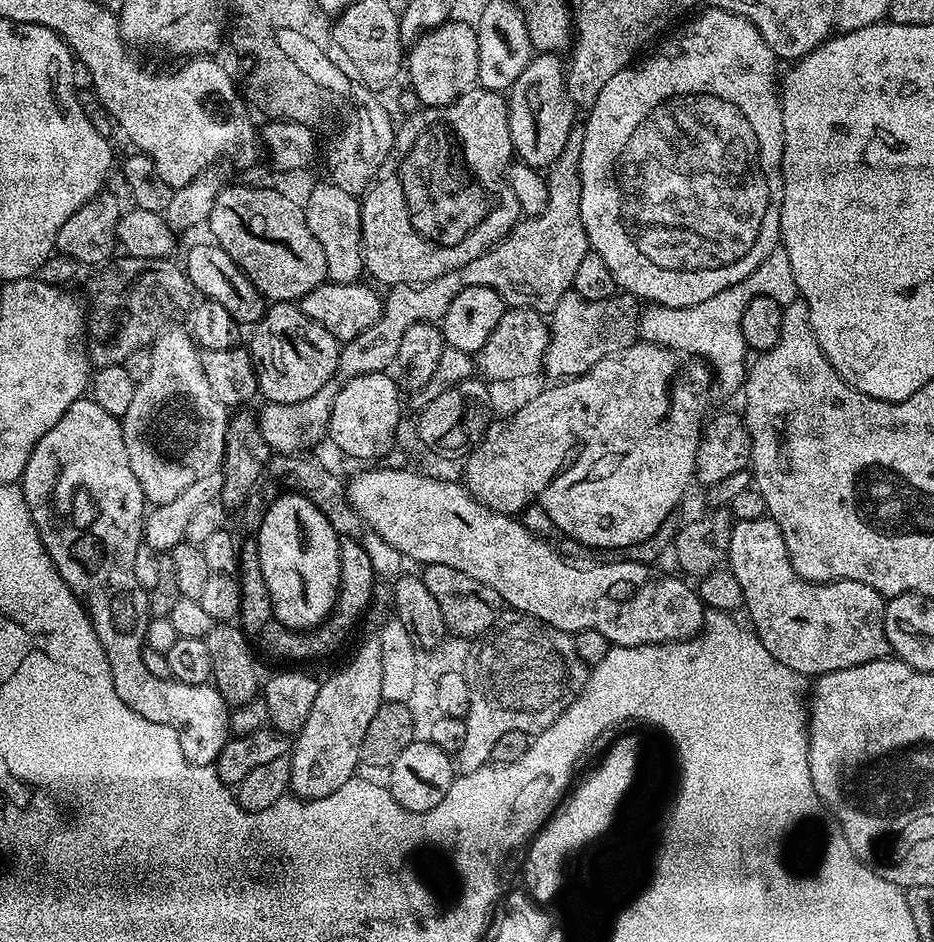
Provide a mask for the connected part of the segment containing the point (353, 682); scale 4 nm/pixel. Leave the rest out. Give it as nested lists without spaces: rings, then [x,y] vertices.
[[[379,639],[364,640],[356,648],[356,653],[345,662],[327,681],[321,683],[318,698],[314,698],[314,706],[302,730],[295,733],[290,750],[291,791],[303,800],[326,797],[334,794],[349,780],[355,777],[357,766],[360,766],[362,738],[366,738],[366,730],[370,726],[374,714],[378,714],[381,704],[385,703],[382,694],[382,646]]]

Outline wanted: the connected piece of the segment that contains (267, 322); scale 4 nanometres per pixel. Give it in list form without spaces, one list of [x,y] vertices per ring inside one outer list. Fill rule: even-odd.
[[[273,303],[251,332],[250,351],[256,367],[256,387],[267,403],[302,402],[302,398],[318,394],[340,367],[341,341],[336,340],[330,330],[318,326],[314,318],[306,318],[295,303]]]

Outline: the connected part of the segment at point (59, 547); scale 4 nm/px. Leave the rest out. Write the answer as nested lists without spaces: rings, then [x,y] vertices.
[[[91,398],[75,400],[70,410],[66,410],[66,414],[62,414],[56,425],[40,439],[38,446],[34,446],[30,462],[26,462],[22,477],[26,498],[24,507],[30,510],[32,527],[42,538],[56,572],[62,574],[65,585],[73,596],[80,599],[83,611],[92,620],[98,642],[102,642],[102,650],[110,662],[112,688],[118,690],[118,698],[122,698],[134,714],[142,714],[142,718],[150,718],[150,722],[173,728],[180,735],[182,752],[190,763],[215,765],[218,754],[222,754],[222,746],[226,746],[230,739],[230,707],[215,683],[187,684],[174,679],[163,680],[150,674],[143,661],[150,619],[149,593],[136,586],[134,554],[138,554],[138,546],[144,539],[146,501],[142,486],[138,486],[138,478],[134,478],[134,470],[130,470],[130,458],[126,458],[126,442],[120,426],[117,417],[106,414],[106,410]]]

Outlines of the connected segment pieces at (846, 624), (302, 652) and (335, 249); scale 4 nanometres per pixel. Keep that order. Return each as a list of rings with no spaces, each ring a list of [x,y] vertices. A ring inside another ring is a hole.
[[[772,519],[735,521],[730,534],[726,564],[742,586],[743,607],[748,610],[748,616],[752,619],[751,627],[755,636],[762,642],[762,646],[766,646],[766,650],[770,650],[770,654],[779,664],[790,666],[790,670],[798,675],[819,678],[838,670],[862,666],[866,662],[882,660],[889,655],[884,629],[885,597],[878,590],[874,590],[874,586],[866,586],[853,580],[834,580],[831,584],[814,584],[810,580],[803,580],[790,562],[782,530],[778,530]]]
[[[341,539],[340,542],[340,586],[331,614],[317,628],[301,630],[288,628],[279,620],[270,619],[258,635],[264,648],[272,656],[280,660],[320,660],[331,652],[336,652],[352,636],[356,623],[364,616],[368,603],[372,600],[372,591],[376,588],[378,577],[370,562],[370,554],[366,554],[363,543],[359,539]]]
[[[325,182],[325,184],[316,184],[309,190],[308,201],[303,201],[302,207],[306,226],[310,226],[310,234],[318,238],[318,246],[322,246],[322,254],[326,254],[327,279],[334,284],[357,283],[366,272],[360,200],[346,194],[342,186]]]

